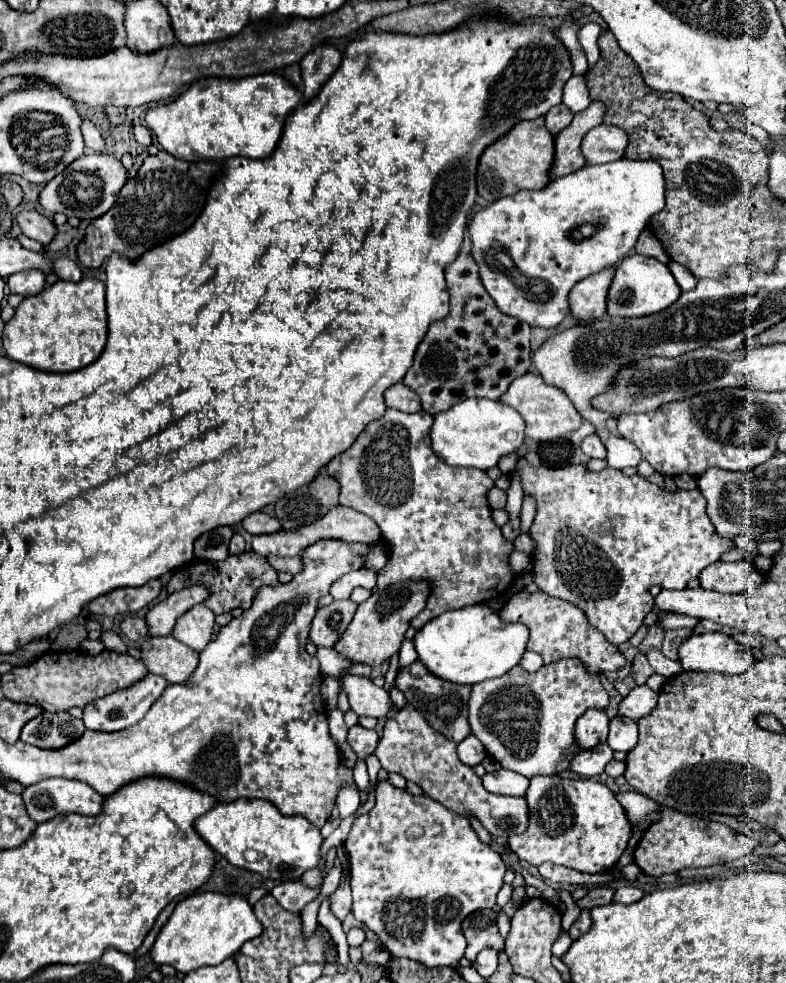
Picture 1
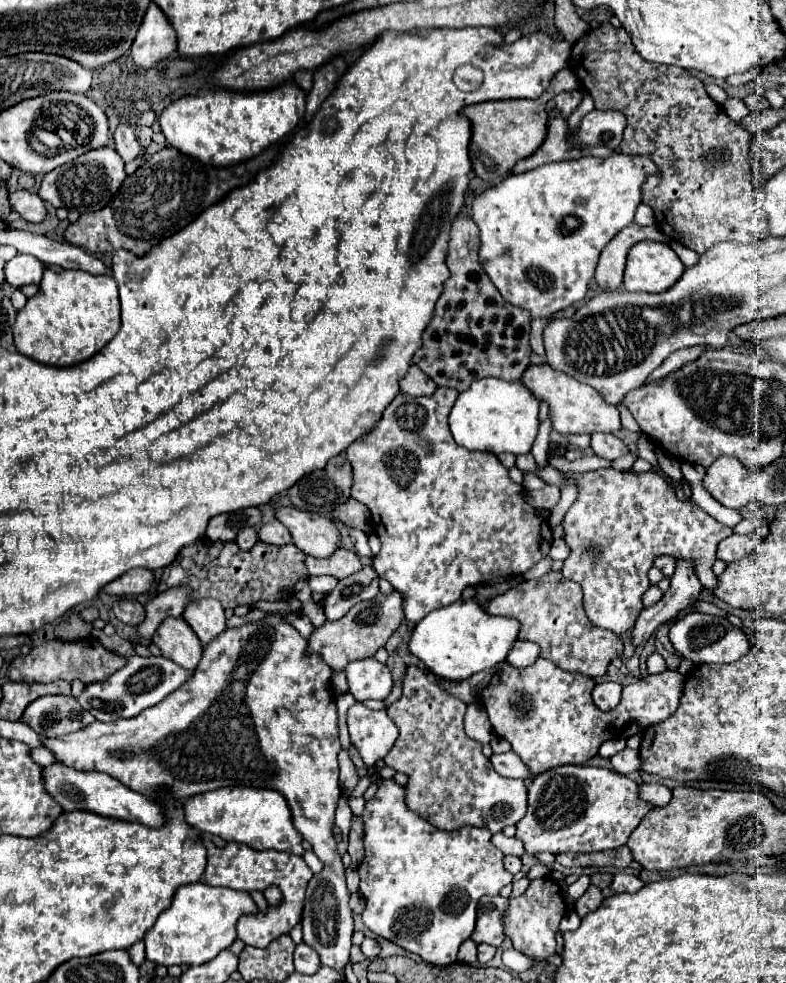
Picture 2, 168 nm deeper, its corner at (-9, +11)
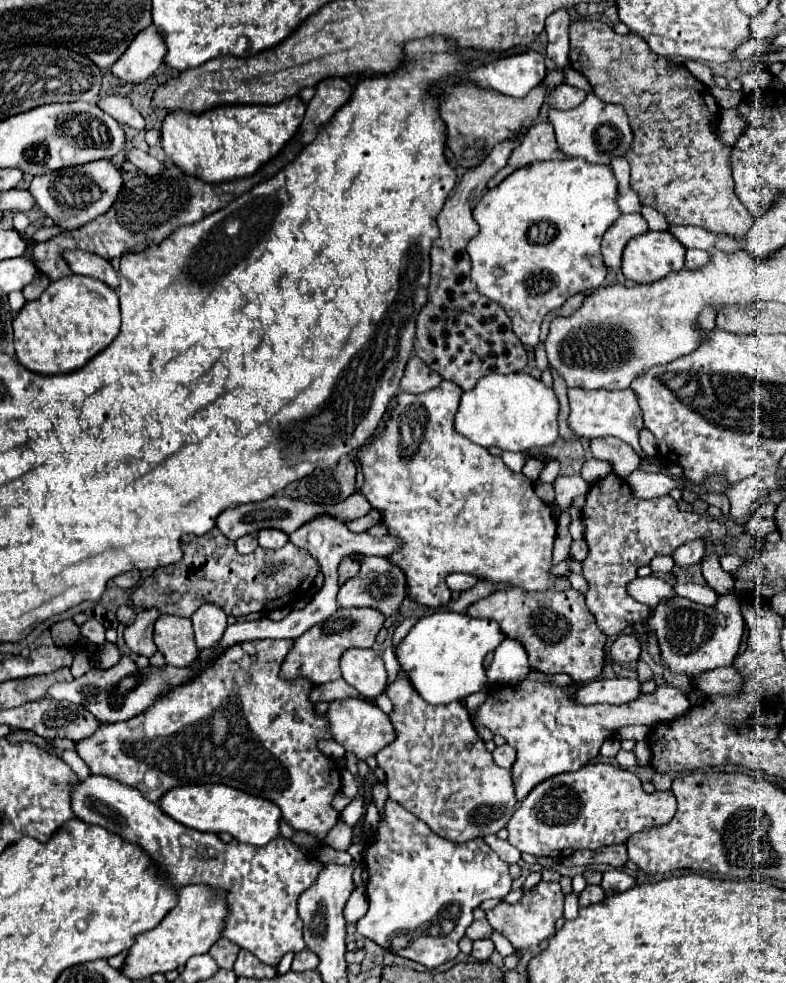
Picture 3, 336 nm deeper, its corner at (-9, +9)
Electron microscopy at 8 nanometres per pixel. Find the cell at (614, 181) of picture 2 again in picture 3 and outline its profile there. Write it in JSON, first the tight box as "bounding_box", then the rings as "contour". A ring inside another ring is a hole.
{"bounding_box":[466,159,622,347],"contour":[[[562,159],[562,161],[540,161],[540,163],[532,163],[532,165],[528,165],[528,167],[522,167],[520,171],[514,171],[508,179],[504,179],[504,183],[500,183],[500,187],[490,189],[490,191],[478,201],[478,205],[474,207],[474,221],[480,225],[480,233],[478,233],[478,235],[468,243],[468,247],[466,247],[466,249],[468,249],[468,255],[470,255],[470,259],[472,259],[472,279],[474,279],[474,283],[478,285],[478,291],[480,291],[480,293],[484,293],[488,299],[498,301],[498,303],[504,307],[504,311],[506,311],[508,317],[512,319],[516,337],[518,337],[524,345],[532,345],[532,347],[538,345],[538,341],[540,341],[538,335],[540,335],[540,323],[542,323],[542,319],[544,319],[550,311],[562,307],[568,297],[572,297],[572,295],[576,295],[576,293],[582,293],[582,291],[594,291],[594,289],[598,289],[598,287],[602,285],[602,281],[605,280],[606,271],[608,271],[608,269],[604,267],[601,254],[601,240],[602,235],[608,231],[608,227],[622,215],[622,211],[620,211],[620,207],[618,207],[616,201],[618,201],[618,181],[616,181],[614,171],[612,171],[610,165],[596,165],[596,163],[588,163],[588,161],[584,161],[584,159]],[[540,221],[546,221],[546,223],[550,223],[550,225],[556,229],[556,235],[554,235],[554,239],[552,239],[550,243],[530,243],[528,237],[526,237],[528,229],[530,229],[534,223],[540,223]]]}

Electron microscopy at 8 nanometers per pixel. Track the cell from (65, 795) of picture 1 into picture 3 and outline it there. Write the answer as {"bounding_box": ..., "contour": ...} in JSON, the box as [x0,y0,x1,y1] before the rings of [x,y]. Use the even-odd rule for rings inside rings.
{"bounding_box":[70,775,322,965],"contour":[[[90,775],[88,779],[78,781],[72,787],[70,801],[72,801],[74,815],[80,817],[82,821],[120,833],[120,837],[124,837],[126,841],[140,845],[148,853],[152,853],[152,859],[164,871],[168,871],[170,881],[174,881],[176,885],[182,887],[190,883],[202,883],[208,887],[226,889],[228,891],[228,917],[226,917],[226,929],[222,935],[234,941],[236,945],[240,945],[242,949],[252,951],[260,961],[274,965],[282,959],[286,951],[298,953],[304,949],[302,919],[298,917],[296,903],[302,891],[306,891],[314,883],[318,871],[322,869],[322,863],[318,863],[316,859],[304,857],[302,851],[290,839],[280,837],[276,839],[276,843],[268,843],[268,847],[252,847],[252,845],[244,845],[236,841],[226,845],[218,839],[216,833],[202,833],[190,827],[182,827],[182,823],[176,823],[172,817],[164,815],[164,811],[156,803],[144,799],[140,791],[136,791],[134,787],[126,787],[124,783],[118,783],[116,779],[110,779],[110,777]]]}

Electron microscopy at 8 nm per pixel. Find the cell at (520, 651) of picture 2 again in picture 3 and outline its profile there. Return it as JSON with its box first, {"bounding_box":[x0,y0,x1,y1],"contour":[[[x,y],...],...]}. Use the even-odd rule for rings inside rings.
{"bounding_box":[486,639,530,683],"contour":[[[504,639],[500,647],[494,651],[494,661],[486,671],[490,683],[518,683],[524,681],[530,673],[528,655],[520,641]]]}

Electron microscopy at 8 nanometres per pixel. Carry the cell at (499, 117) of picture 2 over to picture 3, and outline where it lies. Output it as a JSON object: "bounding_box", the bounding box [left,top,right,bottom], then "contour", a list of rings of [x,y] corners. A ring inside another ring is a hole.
{"bounding_box":[440,69,564,169],"contour":[[[562,69],[548,71],[546,81],[542,85],[534,87],[524,99],[506,97],[506,95],[494,93],[494,91],[480,91],[474,85],[448,87],[440,97],[440,117],[444,119],[444,123],[448,127],[448,147],[452,149],[456,161],[464,169],[478,167],[484,161],[484,157],[488,157],[488,153],[494,149],[494,145],[512,141],[512,139],[524,135],[532,127],[534,119],[538,117],[548,91],[556,89],[562,83],[564,83]]]}

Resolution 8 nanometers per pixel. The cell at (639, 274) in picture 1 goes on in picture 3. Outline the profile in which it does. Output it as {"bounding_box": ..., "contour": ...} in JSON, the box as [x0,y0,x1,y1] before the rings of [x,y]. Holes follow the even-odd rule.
{"bounding_box":[622,231,686,283],"contour":[[[648,231],[644,235],[634,237],[626,245],[624,255],[622,255],[622,273],[626,279],[630,279],[634,283],[654,283],[672,271],[684,269],[684,251],[686,249],[676,241],[676,237],[672,233]]]}

